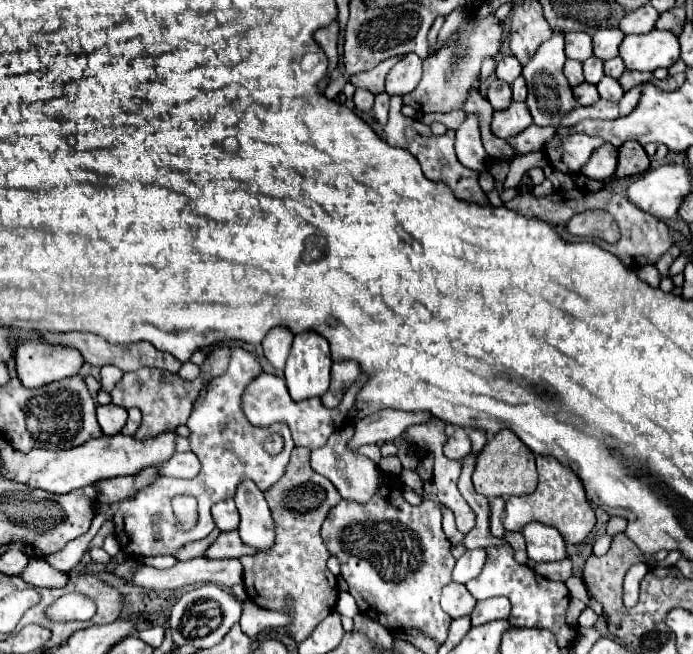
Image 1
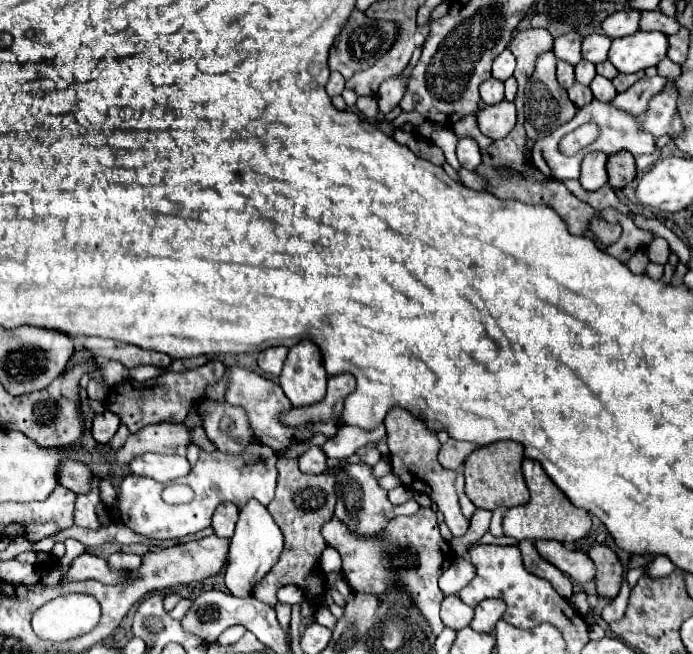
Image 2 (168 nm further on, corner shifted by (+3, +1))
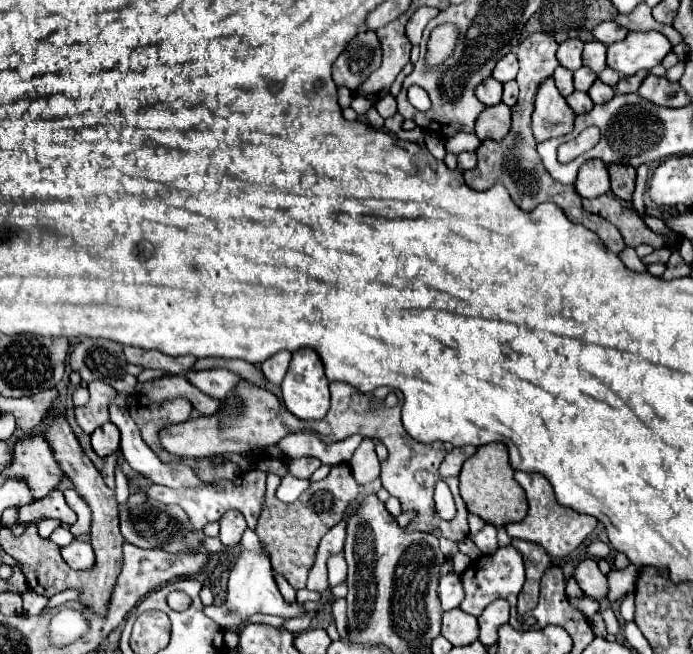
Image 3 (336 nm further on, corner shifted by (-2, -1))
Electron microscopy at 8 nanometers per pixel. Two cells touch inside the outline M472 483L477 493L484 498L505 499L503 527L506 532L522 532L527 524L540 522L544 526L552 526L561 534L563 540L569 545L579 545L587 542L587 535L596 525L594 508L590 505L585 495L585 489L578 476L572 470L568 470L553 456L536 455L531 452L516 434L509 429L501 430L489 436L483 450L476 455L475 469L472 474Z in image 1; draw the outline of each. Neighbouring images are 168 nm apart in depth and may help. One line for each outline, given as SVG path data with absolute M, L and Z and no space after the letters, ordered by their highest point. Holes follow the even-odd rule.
M501 430L494 436L489 436L483 450L476 455L472 483L475 491L488 499L529 495L535 492L538 484L536 454L531 452L511 430Z
M536 455L538 484L535 492L524 496L511 496L505 499L503 527L506 532L522 532L527 524L540 522L544 526L552 526L561 534L569 545L587 542L587 535L596 525L594 508L585 495L585 489L578 476L568 470L553 456Z

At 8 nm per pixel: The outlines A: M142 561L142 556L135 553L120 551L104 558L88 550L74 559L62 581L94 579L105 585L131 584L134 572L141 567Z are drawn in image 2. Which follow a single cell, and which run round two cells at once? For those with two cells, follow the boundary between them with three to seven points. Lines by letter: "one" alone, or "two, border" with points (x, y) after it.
A: two, border (105, 559), (115, 568), (128, 568), (133, 572)

